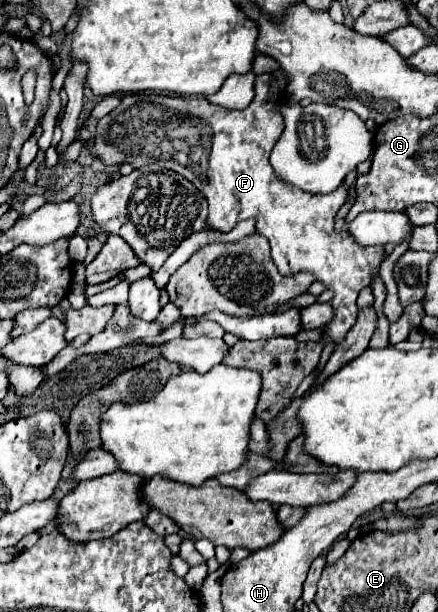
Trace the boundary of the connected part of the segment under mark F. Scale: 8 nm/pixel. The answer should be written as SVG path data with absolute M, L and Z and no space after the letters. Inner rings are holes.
M257 75L255 79L255 99L243 111L229 111L223 107L211 105L207 99L199 97L169 97L169 95L123 95L119 107L115 107L109 115L99 119L95 133L93 155L101 159L105 165L117 163L133 163L141 167L145 163L165 163L167 169L173 169L187 177L207 199L209 217L207 223L219 231L231 231L243 219L255 219L255 233L269 239L271 257L281 275L295 275L301 271L309 271L317 281L325 285L325 289L333 291L335 297L329 301L333 307L333 319L323 325L323 339L327 343L339 345L351 325L357 319L357 295L361 289L369 287L373 277L379 273L379 267L385 259L385 247L363 247L353 241L349 233L335 233L334 218L337 209L345 203L347 187L341 185L337 191L327 195L311 195L301 189L293 189L281 181L273 173L269 165L269 153L277 139L283 133L283 117L275 109L281 97L273 97L269 93L269 75ZM203 147L209 147L209 163L207 175L203 175Z

